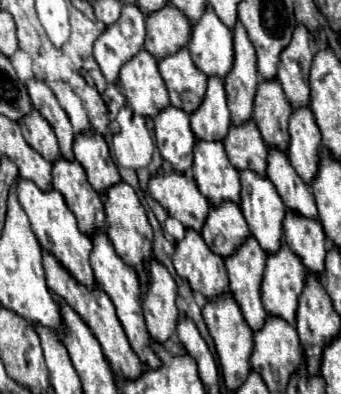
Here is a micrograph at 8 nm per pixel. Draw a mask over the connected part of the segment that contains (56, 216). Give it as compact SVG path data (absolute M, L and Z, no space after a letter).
M19 180L17 196L19 196L21 208L25 210L31 222L31 230L37 236L41 248L45 252L53 252L53 256L61 260L61 266L73 272L73 278L79 284L85 284L85 288L97 288L97 280L93 280L93 268L89 268L89 248L93 248L93 244L89 244L89 238L79 232L77 220L73 212L67 208L63 196L57 190L41 192L31 180Z

